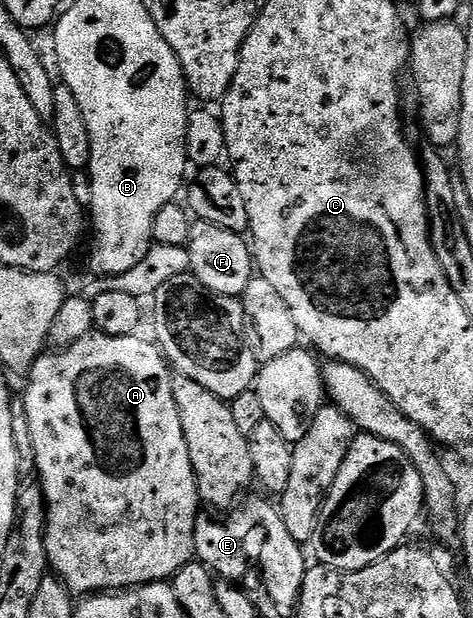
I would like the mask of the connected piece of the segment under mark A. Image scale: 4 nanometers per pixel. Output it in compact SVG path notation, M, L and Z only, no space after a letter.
M93 333L82 337L82 341L78 341L74 345L57 350L56 355L45 353L40 356L40 359L32 366L32 372L26 376L28 383L22 392L24 400L24 408L26 409L26 421L30 421L30 441L34 441L34 457L36 458L36 472L38 476L38 486L44 493L44 504L48 510L48 520L46 521L46 537L44 544L46 545L46 553L48 554L48 566L58 576L61 583L72 592L76 597L87 597L97 593L111 593L114 591L122 591L129 587L141 587L147 583L162 583L171 580L173 575L184 568L188 563L193 562L195 556L195 525L197 516L201 514L202 500L198 489L196 488L196 478L194 477L194 469L190 465L190 449L186 449L186 433L182 433L182 417L178 417L178 404L174 401L174 385L172 384L173 368L170 366L167 359L164 357L164 352L160 350L155 342L140 339L139 334L135 335L101 335Z

